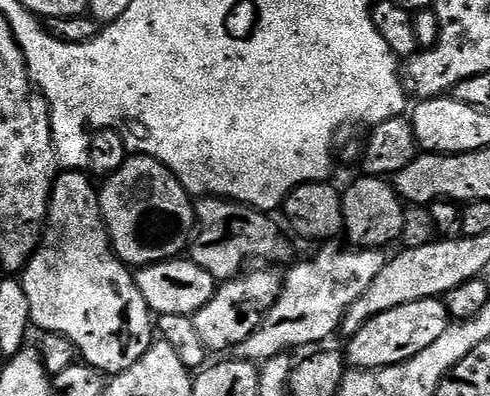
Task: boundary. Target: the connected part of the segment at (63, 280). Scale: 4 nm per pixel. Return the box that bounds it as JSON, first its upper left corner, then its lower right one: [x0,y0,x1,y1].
[19,170,155,374]

